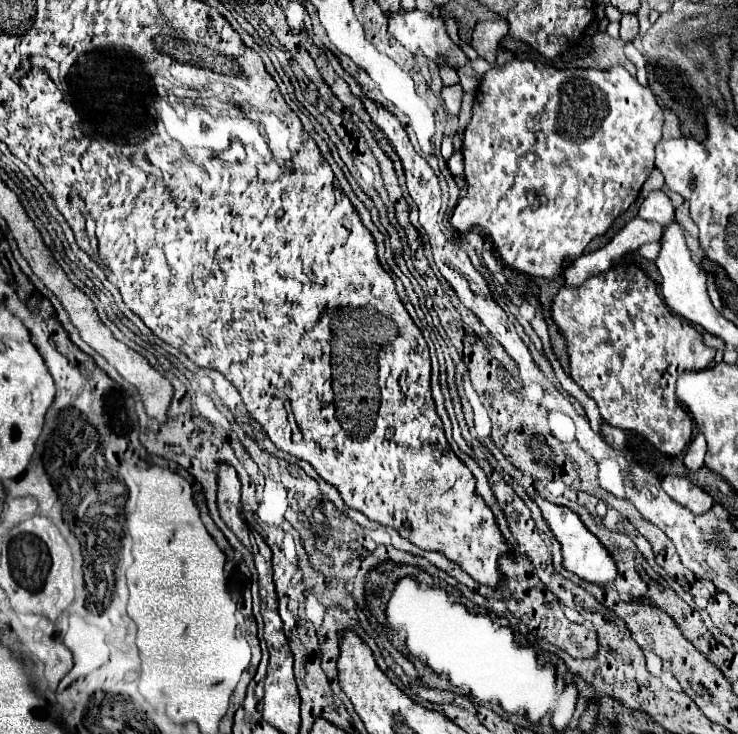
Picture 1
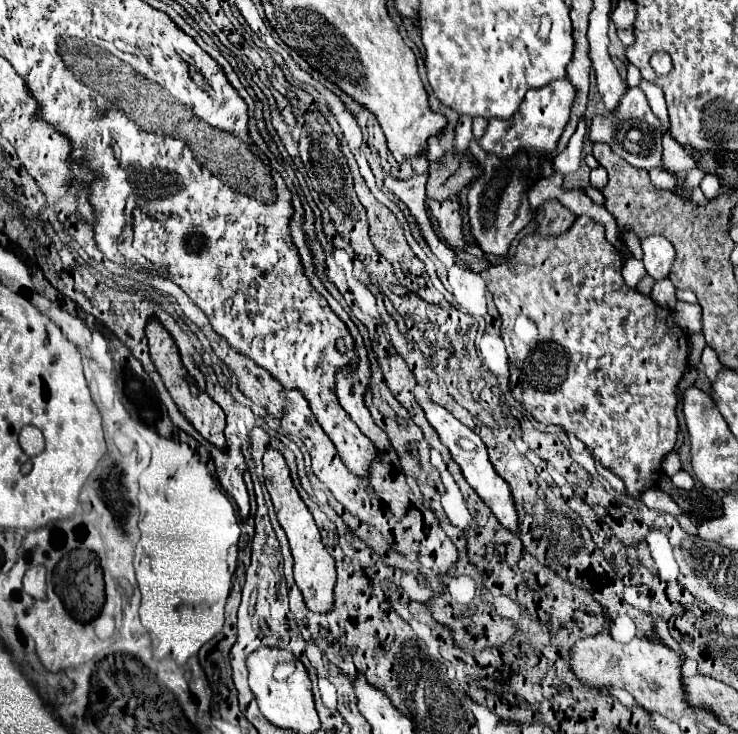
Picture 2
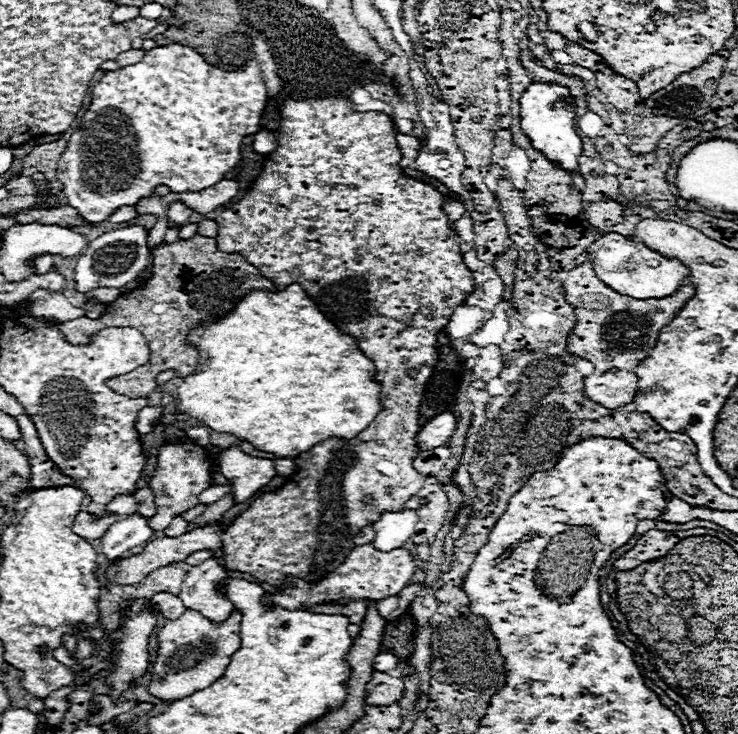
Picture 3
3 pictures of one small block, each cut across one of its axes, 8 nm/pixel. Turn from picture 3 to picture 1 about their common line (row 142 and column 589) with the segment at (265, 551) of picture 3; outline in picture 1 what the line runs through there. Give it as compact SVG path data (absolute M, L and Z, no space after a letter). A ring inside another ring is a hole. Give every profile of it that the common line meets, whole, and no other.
M618 262L614 266L610 266L604 274L598 274L598 276L592 276L588 278L582 286L562 286L558 290L558 294L554 296L552 300L552 318L554 318L554 324L558 326L560 334L566 338L566 350L568 350L568 358L570 358L570 376L576 384L580 384L586 394L598 404L600 408L600 414L602 418L610 424L610 426L616 426L620 430L624 430L626 434L638 434L642 436L646 442L650 442L656 450L660 450L662 454L666 456L678 456L680 452L686 450L690 438L692 438L692 416L688 414L688 410L684 410L680 404L678 404L678 398L676 398L676 392L674 392L674 384L676 384L676 378L684 372L684 370L704 370L708 368L712 362L714 362L714 350L710 346L706 346L702 342L702 336L700 332L688 322L684 320L682 316L674 314L666 302L658 296L658 290L656 290L656 284L636 266L636 264L626 264L626 262Z

